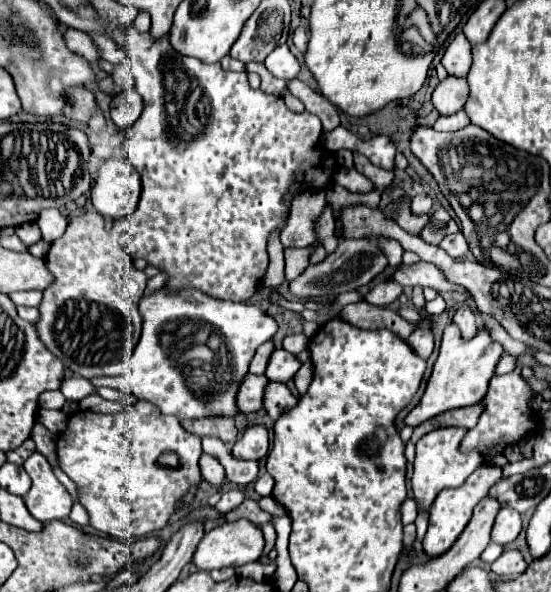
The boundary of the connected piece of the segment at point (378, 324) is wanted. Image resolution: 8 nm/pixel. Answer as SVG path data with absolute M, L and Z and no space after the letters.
M367 300L355 302L355 304L347 304L341 312L341 318L345 318L349 324L363 328L363 330L379 330L379 328L387 328L391 330L395 336L407 340L417 328L423 330L433 330L435 322L429 314L421 314L421 322L413 324L407 322L405 318L401 318L397 312L389 310L389 308L379 308L369 304Z

